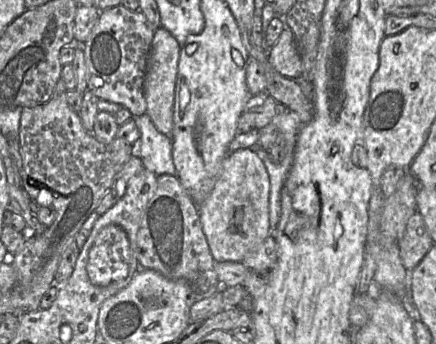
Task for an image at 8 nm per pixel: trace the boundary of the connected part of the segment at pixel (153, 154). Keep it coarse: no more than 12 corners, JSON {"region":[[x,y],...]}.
{"region":[[149,115],[133,118],[144,168],[176,176],[171,138]]}

